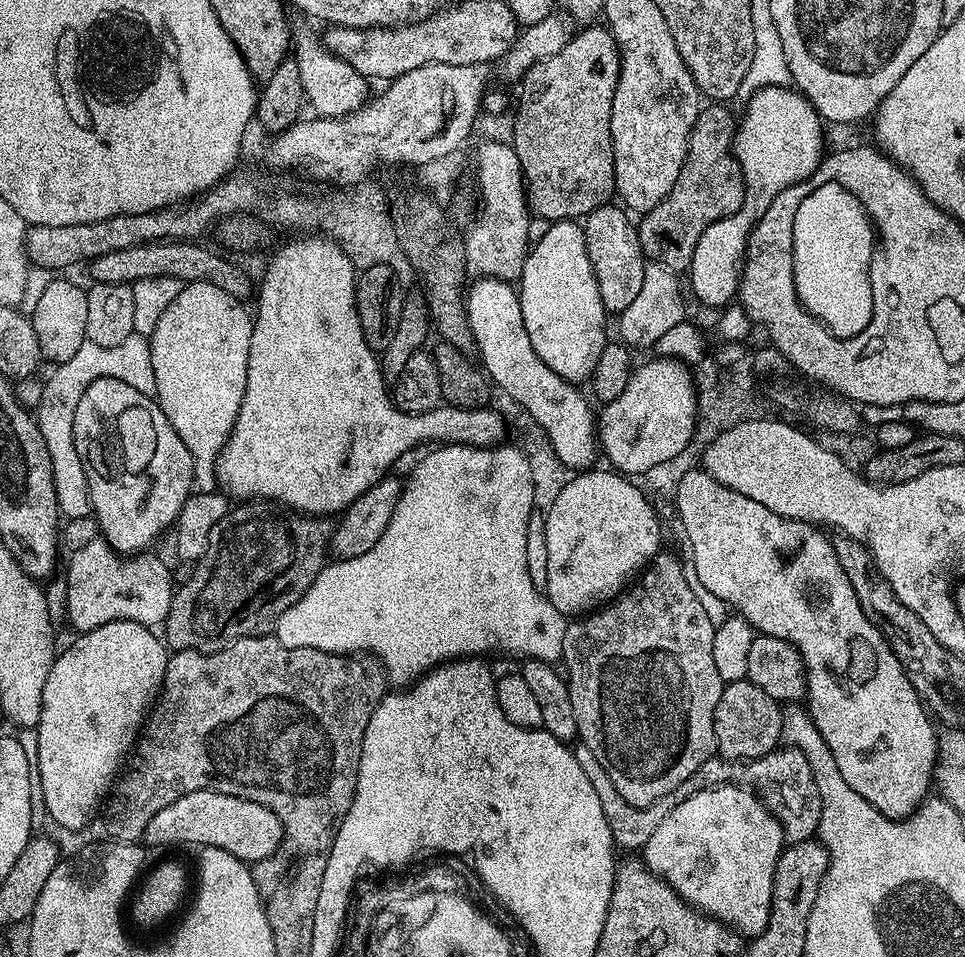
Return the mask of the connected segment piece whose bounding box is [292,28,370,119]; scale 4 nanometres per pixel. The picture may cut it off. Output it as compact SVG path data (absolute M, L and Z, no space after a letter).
M306 28L296 30L292 43L292 58L298 62L301 71L302 84L307 105L313 108L313 113L325 119L341 119L355 112L369 97L367 77L354 70L348 63L342 62L324 47L323 37L317 32Z

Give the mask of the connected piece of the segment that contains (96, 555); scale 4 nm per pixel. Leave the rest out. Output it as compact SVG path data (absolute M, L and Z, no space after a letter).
M102 538L92 540L88 546L83 546L82 550L71 553L68 564L68 606L66 609L67 623L72 623L76 627L77 633L89 632L98 626L106 626L106 622L115 620L129 620L138 622L142 626L155 629L163 625L171 606L174 583L172 576L168 573L168 568L156 556L152 554L132 554L125 558L111 548Z

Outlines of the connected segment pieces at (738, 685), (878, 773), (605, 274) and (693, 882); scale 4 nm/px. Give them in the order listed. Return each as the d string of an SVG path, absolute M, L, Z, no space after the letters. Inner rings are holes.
M747 678L725 685L714 712L717 755L733 762L751 762L775 751L781 739L781 711L781 705L777 701L772 700L764 690L754 686Z
M692 466L688 472L682 475L682 480L678 482L674 503L676 503L676 512L680 515L680 524L684 527L684 536L688 539L688 548L692 551L690 563L694 566L694 570L698 570L698 578L702 581L702 586L706 586L706 590L710 590L710 594L718 594L718 598L722 598L722 602L728 605L729 609L735 610L743 616L759 635L780 638L782 642L788 642L790 646L794 646L798 650L804 663L804 676L808 680L806 693L808 717L814 722L818 734L822 734L826 746L830 746L830 754L834 754L834 762L838 762L838 774L842 774L842 778L846 778L846 786L850 786L850 790L862 794L862 798L866 798L866 802L870 802L870 806L874 806L883 816L889 816L892 820L909 816L925 800L933 787L938 730L937 727L935 729L932 726L932 724L934 725L933 717L926 711L924 701L914 690L907 672L904 671L895 654L888 649L884 633L880 631L858 602L854 588L850 586L850 578L846 578L846 570L842 570L842 566L838 562L838 554L834 550L832 540L824 537L827 535L813 524L806 524L801 520L791 520L782 514L774 514L774 510L766 510L766 506L762 506L762 502L754 502L754 498L746 498L746 494L738 494L734 490L722 486L722 482L718 482L700 466Z
M609 202L595 208L582 224L588 253L596 270L598 292L604 303L605 313L608 314L622 313L626 306L630 306L630 302L634 302L634 297L642 286L646 263L640 245L640 233L634 220L632 224L633 217L621 205L614 205L615 203Z
M729 782L702 790L674 806L644 843L642 859L645 868L663 878L697 912L720 920L741 937L755 938L764 933L770 922L774 870L785 847L779 819L768 813L749 787L739 788L736 782Z

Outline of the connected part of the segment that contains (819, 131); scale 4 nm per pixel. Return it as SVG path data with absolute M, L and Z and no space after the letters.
M795 87L759 88L746 105L748 109L744 120L742 116L739 121L734 141L736 160L744 174L744 201L735 214L714 222L705 230L704 239L694 246L692 265L686 269L687 279L688 276L692 279L693 294L717 310L737 299L752 227L770 210L770 202L774 202L782 190L808 180L826 155L825 125L815 106Z

